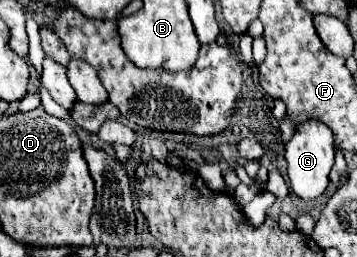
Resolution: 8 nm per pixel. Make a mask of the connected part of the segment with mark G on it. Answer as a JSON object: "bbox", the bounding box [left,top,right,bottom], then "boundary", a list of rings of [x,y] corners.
{"bbox":[285,121,335,199],"boundary":[[[303,121],[295,129],[295,135],[285,145],[285,159],[287,159],[287,175],[291,181],[291,189],[301,199],[315,199],[321,195],[329,183],[329,171],[333,167],[335,145],[331,137],[331,129],[323,125],[323,121]]]}

